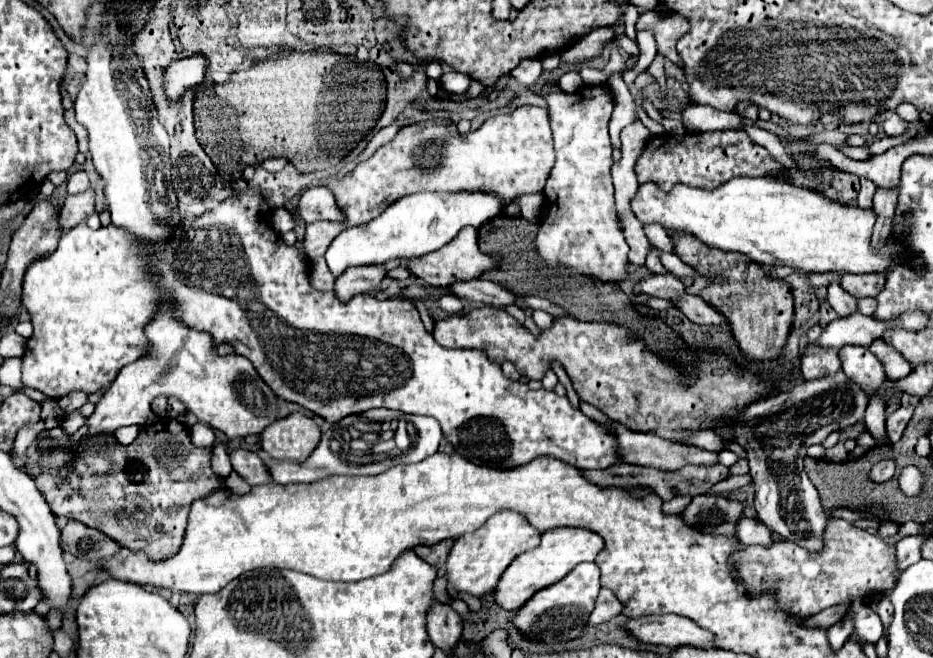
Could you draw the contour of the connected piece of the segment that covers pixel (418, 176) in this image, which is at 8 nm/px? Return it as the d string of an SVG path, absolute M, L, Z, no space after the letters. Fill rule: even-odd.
M520 106L512 114L492 116L480 130L468 134L460 134L454 122L440 120L400 128L392 142L384 144L372 158L358 164L350 176L328 182L346 222L308 224L304 250L312 260L324 256L334 236L338 236L346 224L366 224L382 214L386 206L412 192L482 190L498 194L506 202L512 202L520 194L542 192L552 166L554 146L548 114L538 106Z

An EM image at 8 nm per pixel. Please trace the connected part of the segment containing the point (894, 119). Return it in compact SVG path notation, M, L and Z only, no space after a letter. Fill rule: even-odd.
M890 114L890 116L884 120L882 126L884 126L886 136L902 136L904 130L906 130L906 124L908 124L908 122L900 120L898 114Z

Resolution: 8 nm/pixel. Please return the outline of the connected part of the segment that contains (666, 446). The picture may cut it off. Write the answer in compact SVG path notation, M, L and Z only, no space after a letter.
M580 400L580 410L586 412L588 418L600 422L600 424L608 424L614 432L616 432L616 438L620 442L620 450L622 450L622 462L628 462L628 464L638 464L638 466L652 466L652 468L658 468L658 470L678 470L686 464L694 464L694 466L712 466L712 464L718 464L718 452L708 452L708 450L702 450L702 448L696 448L696 446L686 446L686 444L676 444L676 442L668 442L664 438L658 438L658 436L652 436L652 434L642 434L642 432L632 432L628 430L626 426L618 424L618 422L612 422L610 418L606 418L598 408L594 408L592 404L586 404Z

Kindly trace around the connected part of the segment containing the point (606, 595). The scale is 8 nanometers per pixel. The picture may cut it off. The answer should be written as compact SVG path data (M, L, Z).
M604 588L604 590L600 590L600 596L596 600L596 608L590 614L590 626L608 622L618 614L622 614L622 604L618 604L618 598L610 590Z

